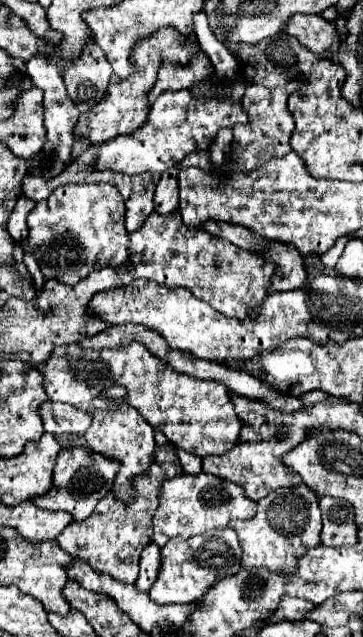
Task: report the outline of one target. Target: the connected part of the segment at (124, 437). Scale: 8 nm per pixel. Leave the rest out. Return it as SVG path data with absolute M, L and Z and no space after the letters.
M122 406L116 412L96 410L96 412L92 412L92 416L94 416L92 426L84 434L88 448L92 448L94 452L98 452L102 456L108 456L110 460L120 462L120 472L116 474L112 492L114 492L116 500L124 500L124 504L132 504L132 498L134 498L134 494L130 494L130 492L134 492L132 480L136 476L148 472L148 468L152 464L152 452L156 448L154 428L134 408L128 408L128 406Z

